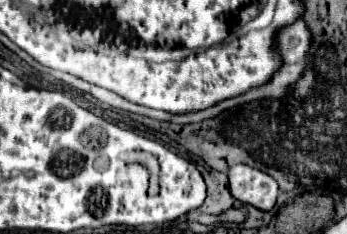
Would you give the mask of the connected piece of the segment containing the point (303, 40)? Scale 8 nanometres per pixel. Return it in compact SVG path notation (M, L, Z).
M294 21L292 25L284 25L282 29L276 29L274 35L278 55L282 59L282 65L274 71L268 83L260 85L258 89L250 89L238 97L238 103L246 103L246 99L266 99L266 97L282 97L282 93L288 93L288 87L302 75L304 69L304 57L308 53L310 45L310 31L304 21Z

